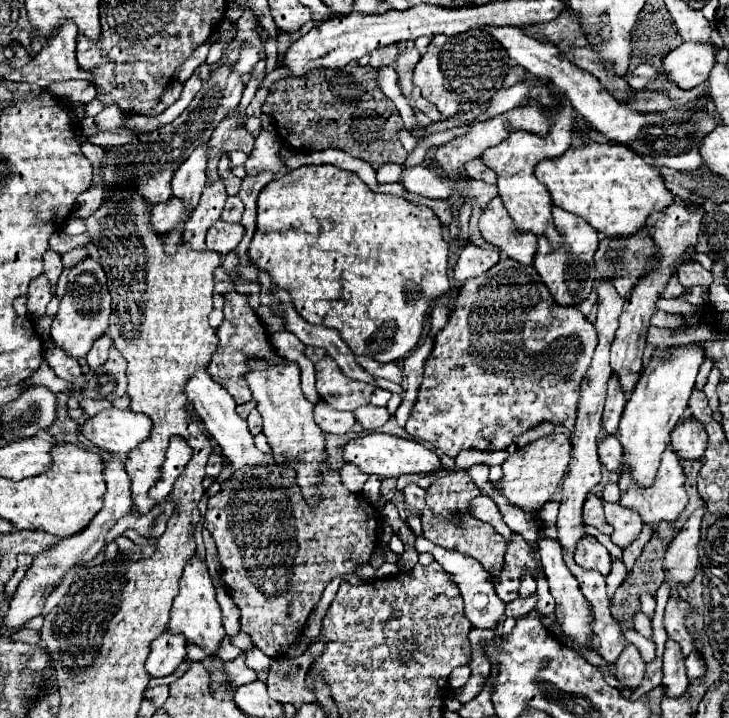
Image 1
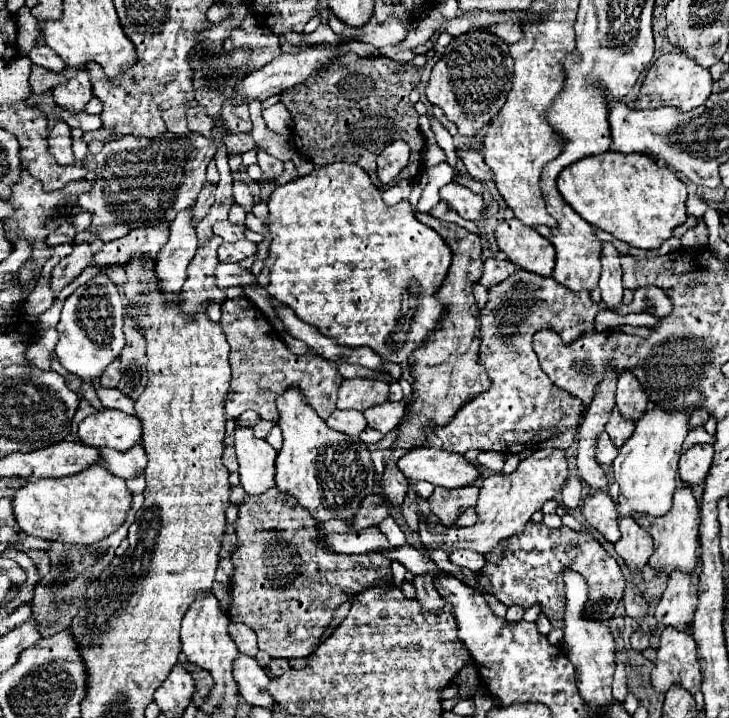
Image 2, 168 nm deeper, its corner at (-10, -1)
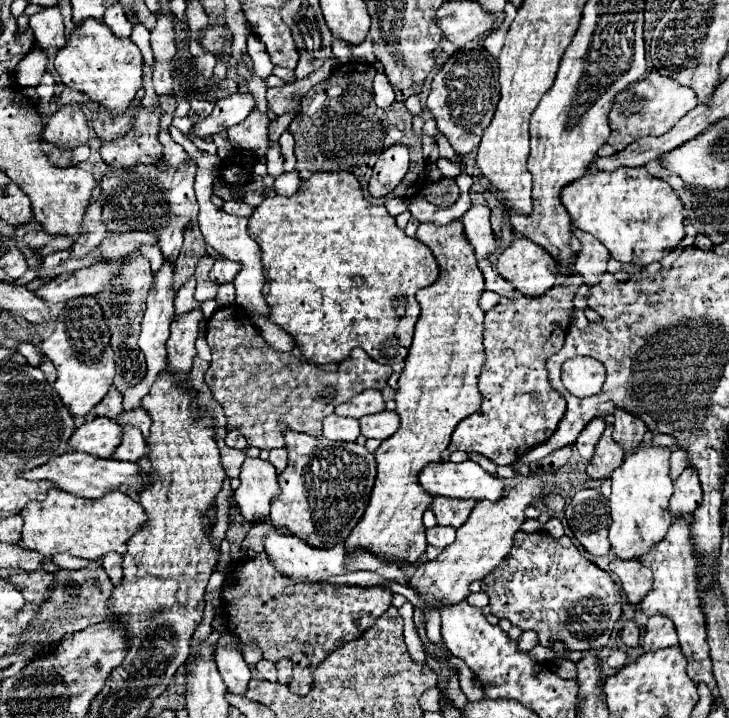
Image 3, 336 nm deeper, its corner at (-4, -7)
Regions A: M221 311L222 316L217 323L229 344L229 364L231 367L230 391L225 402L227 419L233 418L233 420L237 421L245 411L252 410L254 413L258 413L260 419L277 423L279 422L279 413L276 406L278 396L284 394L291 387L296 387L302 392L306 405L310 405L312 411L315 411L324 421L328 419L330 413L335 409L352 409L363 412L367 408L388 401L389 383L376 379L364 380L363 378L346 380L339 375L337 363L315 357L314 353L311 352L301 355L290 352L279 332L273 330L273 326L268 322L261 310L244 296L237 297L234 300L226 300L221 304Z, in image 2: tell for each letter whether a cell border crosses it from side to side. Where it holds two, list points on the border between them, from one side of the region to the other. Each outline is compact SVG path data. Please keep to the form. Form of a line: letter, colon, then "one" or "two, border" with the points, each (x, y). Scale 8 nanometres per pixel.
A: two, border (345, 379), (337, 389), (335, 402), (337, 408)

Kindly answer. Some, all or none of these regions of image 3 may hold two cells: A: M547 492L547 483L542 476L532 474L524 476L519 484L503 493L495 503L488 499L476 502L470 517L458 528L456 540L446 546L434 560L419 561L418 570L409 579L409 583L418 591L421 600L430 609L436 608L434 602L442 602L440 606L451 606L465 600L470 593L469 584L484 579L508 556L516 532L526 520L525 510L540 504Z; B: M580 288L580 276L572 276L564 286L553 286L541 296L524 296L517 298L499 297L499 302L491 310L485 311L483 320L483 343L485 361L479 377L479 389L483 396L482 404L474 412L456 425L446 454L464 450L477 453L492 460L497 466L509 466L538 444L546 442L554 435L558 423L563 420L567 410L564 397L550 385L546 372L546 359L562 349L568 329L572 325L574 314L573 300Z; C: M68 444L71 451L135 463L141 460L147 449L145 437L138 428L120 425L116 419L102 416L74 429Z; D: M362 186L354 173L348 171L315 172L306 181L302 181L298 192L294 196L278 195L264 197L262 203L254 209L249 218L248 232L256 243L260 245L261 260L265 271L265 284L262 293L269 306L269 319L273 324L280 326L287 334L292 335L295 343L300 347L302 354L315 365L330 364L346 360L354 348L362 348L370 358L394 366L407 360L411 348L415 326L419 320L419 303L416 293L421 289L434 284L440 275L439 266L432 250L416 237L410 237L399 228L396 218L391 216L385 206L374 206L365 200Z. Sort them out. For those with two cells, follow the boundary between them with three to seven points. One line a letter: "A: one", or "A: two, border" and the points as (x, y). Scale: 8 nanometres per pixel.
A: one
B: one
C: two, border (123, 425), (120, 442), (111, 454), (112, 456)
D: one

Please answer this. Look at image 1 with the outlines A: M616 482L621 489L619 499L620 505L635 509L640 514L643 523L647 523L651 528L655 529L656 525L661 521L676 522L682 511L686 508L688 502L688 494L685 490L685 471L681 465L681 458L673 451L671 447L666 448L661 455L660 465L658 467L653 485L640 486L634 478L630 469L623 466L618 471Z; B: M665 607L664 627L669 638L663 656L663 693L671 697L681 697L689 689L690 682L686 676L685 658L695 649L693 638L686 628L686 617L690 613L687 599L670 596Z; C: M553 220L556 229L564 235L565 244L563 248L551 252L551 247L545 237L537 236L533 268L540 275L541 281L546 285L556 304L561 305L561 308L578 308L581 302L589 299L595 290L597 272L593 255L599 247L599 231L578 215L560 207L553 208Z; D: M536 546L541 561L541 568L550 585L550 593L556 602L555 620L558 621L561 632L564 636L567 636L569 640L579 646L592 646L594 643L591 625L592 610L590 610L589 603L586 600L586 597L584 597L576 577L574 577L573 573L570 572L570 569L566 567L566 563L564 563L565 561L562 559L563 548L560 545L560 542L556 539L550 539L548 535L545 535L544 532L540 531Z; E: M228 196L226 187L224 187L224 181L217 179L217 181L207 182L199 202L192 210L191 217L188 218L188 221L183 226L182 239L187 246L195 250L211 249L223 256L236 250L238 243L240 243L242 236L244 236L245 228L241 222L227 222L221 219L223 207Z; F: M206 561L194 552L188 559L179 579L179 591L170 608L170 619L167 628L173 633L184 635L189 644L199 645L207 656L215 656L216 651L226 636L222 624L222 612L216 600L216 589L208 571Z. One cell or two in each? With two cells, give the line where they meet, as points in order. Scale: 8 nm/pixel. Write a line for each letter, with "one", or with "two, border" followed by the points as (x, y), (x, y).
A: one
B: two, border (669, 638), (672, 638), (679, 645), (684, 658)
C: one
D: one
E: two, border (220, 219), (206, 231), (204, 239), (206, 247)
F: one

